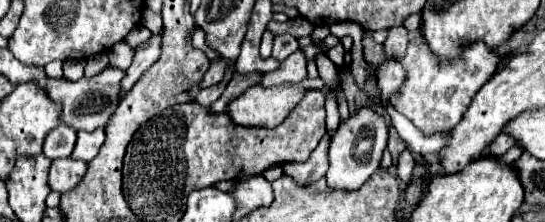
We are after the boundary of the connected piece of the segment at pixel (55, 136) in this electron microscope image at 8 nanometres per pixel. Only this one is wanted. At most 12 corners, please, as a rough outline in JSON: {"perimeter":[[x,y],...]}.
{"perimeter":[[60,123],[46,135],[44,155],[68,157],[76,129]]}

